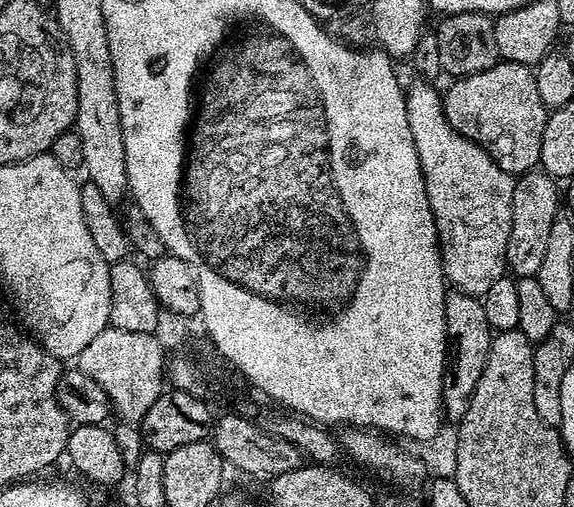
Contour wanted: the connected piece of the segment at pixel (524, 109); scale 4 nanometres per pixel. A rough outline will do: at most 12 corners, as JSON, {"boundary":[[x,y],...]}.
{"boundary":[[499,61],[454,78],[448,124],[521,176],[548,111],[534,70]]}

